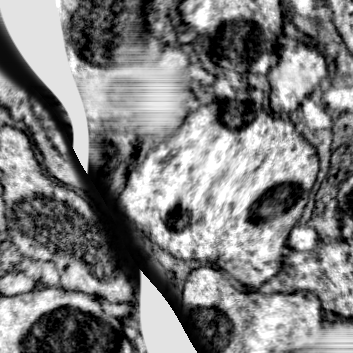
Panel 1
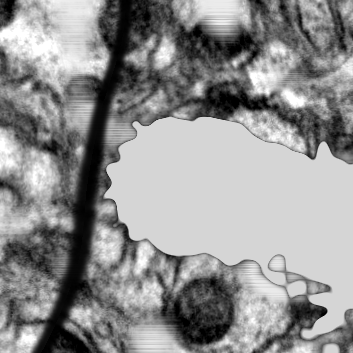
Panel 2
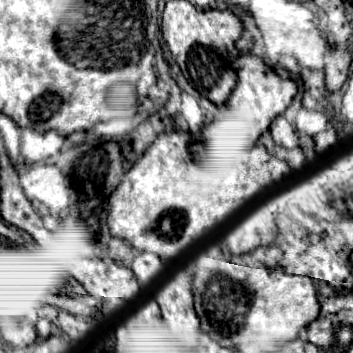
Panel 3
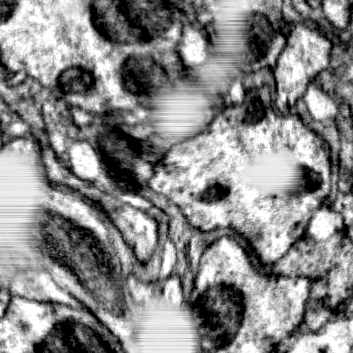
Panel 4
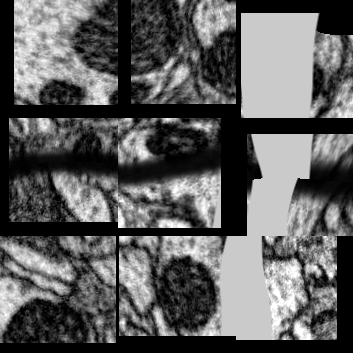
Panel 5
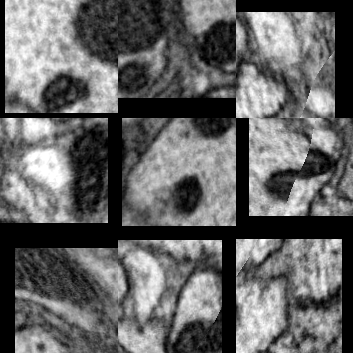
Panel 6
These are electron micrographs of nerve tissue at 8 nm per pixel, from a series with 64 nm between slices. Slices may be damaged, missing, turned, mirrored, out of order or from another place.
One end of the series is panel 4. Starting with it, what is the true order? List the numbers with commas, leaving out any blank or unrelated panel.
4, 2, 1, 5, 6, 3

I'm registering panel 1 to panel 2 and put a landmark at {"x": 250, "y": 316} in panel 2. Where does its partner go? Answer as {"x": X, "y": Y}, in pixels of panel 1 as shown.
{"x": 262, "y": 331}

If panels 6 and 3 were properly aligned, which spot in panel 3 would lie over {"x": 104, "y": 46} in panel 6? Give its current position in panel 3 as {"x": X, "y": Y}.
{"x": 89, "y": 52}

